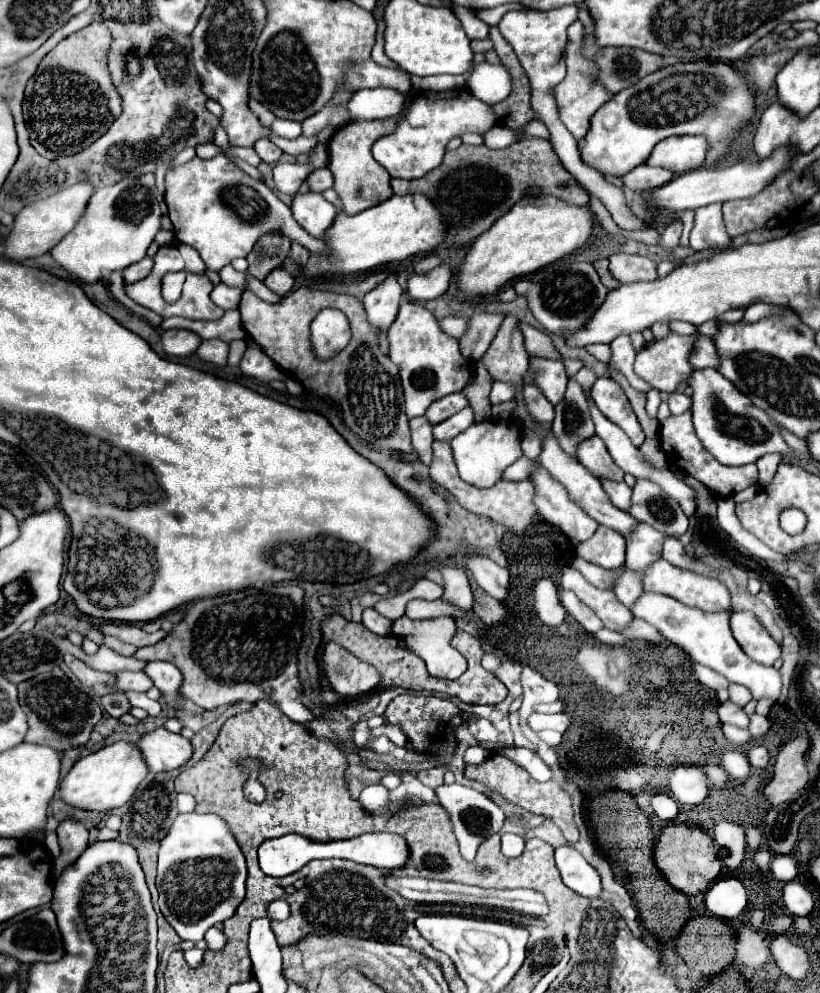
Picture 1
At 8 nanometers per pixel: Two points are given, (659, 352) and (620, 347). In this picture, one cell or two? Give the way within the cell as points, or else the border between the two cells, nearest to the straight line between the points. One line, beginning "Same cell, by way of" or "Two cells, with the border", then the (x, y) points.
Two cells, with the border (637, 354), (633, 364), (634, 373), (638, 377), (640, 377), (640, 379), (647, 381), (653, 388)

